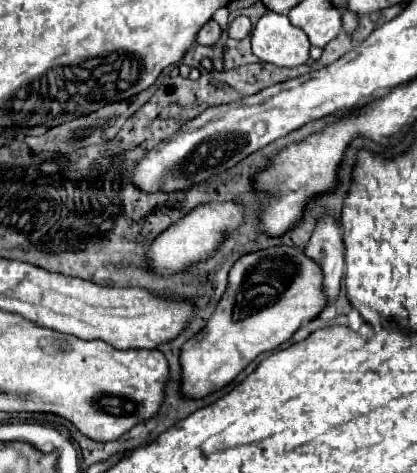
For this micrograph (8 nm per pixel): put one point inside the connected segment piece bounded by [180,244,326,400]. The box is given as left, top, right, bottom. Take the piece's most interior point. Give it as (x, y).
(271, 293)

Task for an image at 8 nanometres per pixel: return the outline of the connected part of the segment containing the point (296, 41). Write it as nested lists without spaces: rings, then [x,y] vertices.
[[[266,12],[258,24],[252,30],[252,52],[268,64],[276,64],[276,66],[300,66],[308,60],[308,48],[310,42],[306,38],[306,34],[292,26],[286,14],[278,14],[278,12]]]

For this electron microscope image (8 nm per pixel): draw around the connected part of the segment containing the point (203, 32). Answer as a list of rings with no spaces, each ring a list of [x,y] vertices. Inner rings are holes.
[[[210,20],[208,24],[204,24],[204,26],[200,28],[200,32],[198,32],[198,36],[196,36],[196,42],[210,46],[210,44],[216,44],[216,42],[218,42],[220,34],[222,34],[222,28],[220,28],[214,20]]]

